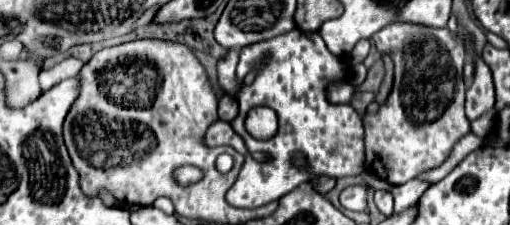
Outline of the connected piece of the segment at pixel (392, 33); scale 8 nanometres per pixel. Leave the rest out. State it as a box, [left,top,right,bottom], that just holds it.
[365,23,471,185]

